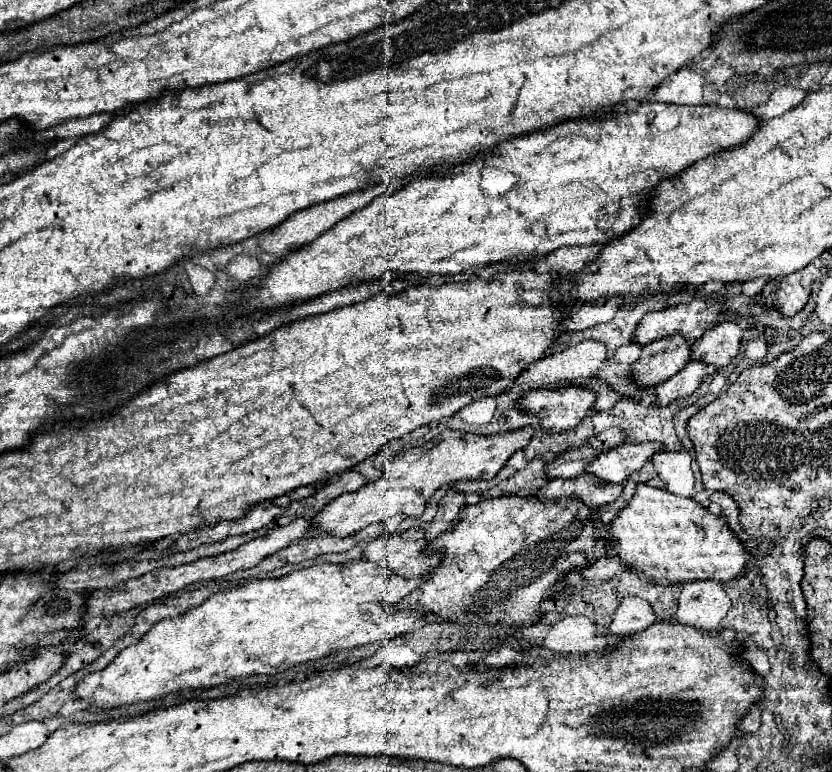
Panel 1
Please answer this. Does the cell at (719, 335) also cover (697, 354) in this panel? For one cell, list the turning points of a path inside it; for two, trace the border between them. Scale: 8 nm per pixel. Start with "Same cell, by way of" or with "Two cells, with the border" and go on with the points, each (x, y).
Same cell, by way of (708, 346)

